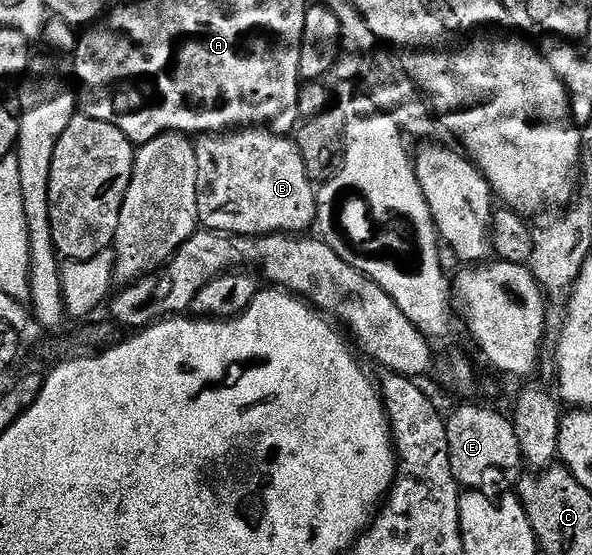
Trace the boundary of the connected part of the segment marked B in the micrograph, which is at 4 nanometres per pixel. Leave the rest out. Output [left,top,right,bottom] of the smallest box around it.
[195,131,317,235]

